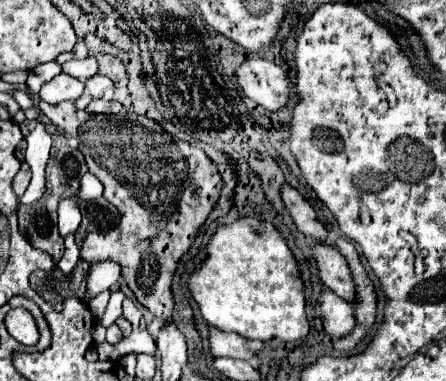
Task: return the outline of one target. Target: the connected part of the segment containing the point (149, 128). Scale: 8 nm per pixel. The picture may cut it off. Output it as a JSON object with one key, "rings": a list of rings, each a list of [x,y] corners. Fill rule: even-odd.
{"rings":[[[39,102],[39,110],[57,126],[63,128],[67,136],[79,140],[79,150],[85,156],[89,172],[95,174],[103,186],[103,196],[119,210],[119,226],[106,233],[92,232],[87,235],[81,258],[87,262],[109,258],[121,266],[121,278],[137,296],[139,304],[143,304],[149,312],[153,312],[159,324],[167,324],[173,316],[173,294],[171,294],[171,276],[177,268],[179,258],[189,250],[199,226],[207,220],[211,208],[215,206],[221,190],[221,176],[207,158],[201,148],[191,146],[189,142],[171,138],[159,124],[145,116],[137,114],[87,114],[85,110],[77,110],[73,102],[47,104]],[[139,154],[149,154],[143,160]]]}

